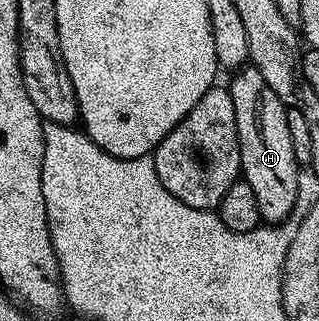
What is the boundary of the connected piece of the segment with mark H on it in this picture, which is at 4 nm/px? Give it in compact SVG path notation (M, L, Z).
M244 66L234 73L229 83L233 110L237 114L239 166L257 198L259 215L268 225L275 226L290 216L297 202L297 176L301 165L293 154L293 138L289 138L287 108L269 90L269 82L261 78L261 70Z

